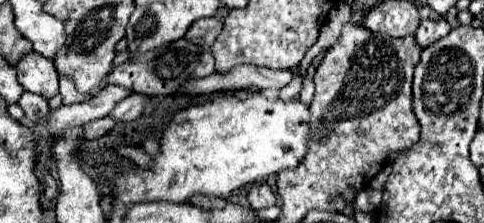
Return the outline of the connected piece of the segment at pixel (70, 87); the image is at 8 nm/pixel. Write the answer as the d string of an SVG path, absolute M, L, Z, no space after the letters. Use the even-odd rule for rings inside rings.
M66 76L61 77L59 80L59 92L62 96L63 105L87 101L92 97L91 95L79 95L73 81Z

